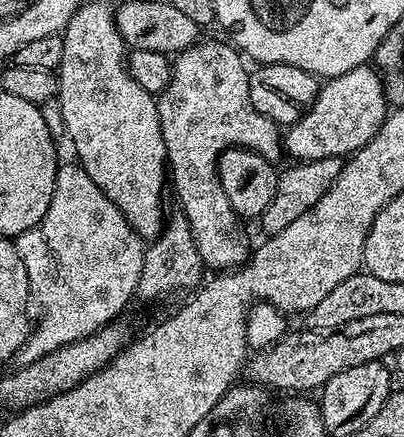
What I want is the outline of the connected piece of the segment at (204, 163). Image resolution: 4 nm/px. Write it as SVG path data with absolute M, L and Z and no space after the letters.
M199 39L194 45L188 46L186 50L180 52L173 58L172 68L170 70L170 81L167 82L162 91L157 94L156 100L158 103L158 118L160 119L160 131L164 135L164 147L166 148L166 164L168 166L168 177L172 182L172 193L178 196L177 208L188 219L188 227L192 231L192 239L196 241L196 251L200 251L200 259L203 266L214 268L214 271L233 271L245 264L248 261L248 248L246 249L246 241L242 238L242 233L238 230L240 219L232 210L228 199L224 195L224 187L220 187L220 179L218 178L218 160L225 149L232 147L244 147L256 151L260 155L264 155L264 159L277 162L278 149L280 153L280 129L274 124L272 119L268 119L268 115L260 115L260 111L256 111L256 107L252 107L252 95L248 95L248 83L250 82L250 73L244 66L238 65L244 61L243 54L239 52L233 44L222 41L205 41Z

